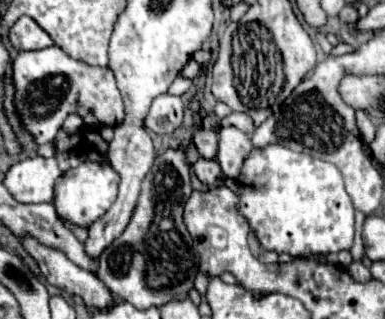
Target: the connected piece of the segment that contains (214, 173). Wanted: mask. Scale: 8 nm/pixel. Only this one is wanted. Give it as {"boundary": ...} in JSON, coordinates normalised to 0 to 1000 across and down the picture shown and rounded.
{"boundary":[[[517,495],[517,502],[501,514],[501,533],[506,533],[506,552],[512,552],[527,577],[538,577],[538,583],[558,577],[558,564],[579,552],[579,545],[574,545],[574,520],[569,520],[564,502]]]}

